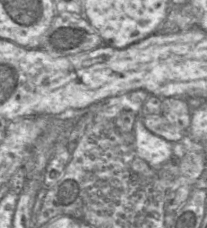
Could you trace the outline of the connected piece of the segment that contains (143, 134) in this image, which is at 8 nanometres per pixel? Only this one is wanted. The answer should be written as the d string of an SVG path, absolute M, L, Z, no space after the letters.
M139 117L134 124L133 134L137 155L155 171L173 158L173 143L150 132Z

